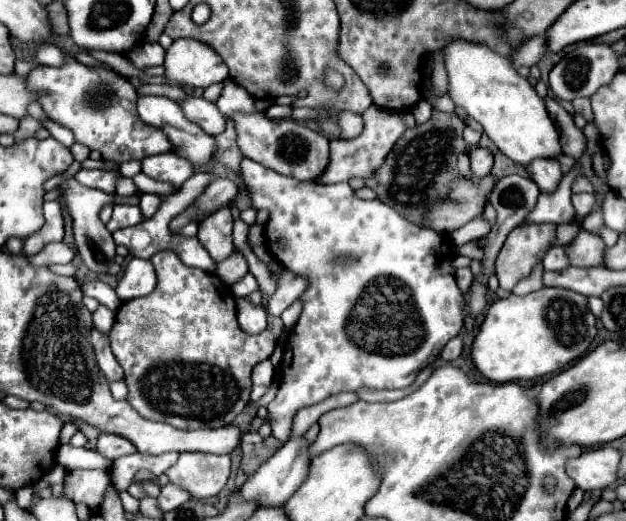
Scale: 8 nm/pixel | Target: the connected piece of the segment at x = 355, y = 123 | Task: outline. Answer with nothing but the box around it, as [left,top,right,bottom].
[339,111,363,139]

